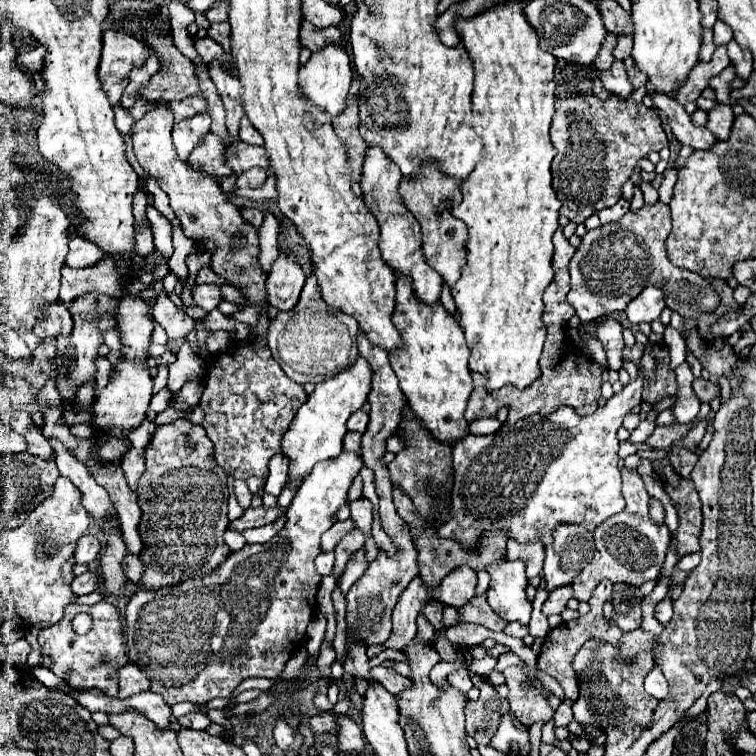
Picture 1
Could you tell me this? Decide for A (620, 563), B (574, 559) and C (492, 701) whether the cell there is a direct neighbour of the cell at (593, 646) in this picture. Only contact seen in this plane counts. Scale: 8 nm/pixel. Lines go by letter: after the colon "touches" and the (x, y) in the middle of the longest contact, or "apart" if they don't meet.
A: apart
B: apart
C: apart

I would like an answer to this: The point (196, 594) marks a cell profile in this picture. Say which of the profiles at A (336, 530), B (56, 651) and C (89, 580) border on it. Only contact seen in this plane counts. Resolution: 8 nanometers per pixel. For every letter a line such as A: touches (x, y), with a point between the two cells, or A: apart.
A: touches (321, 535)
B: touches (124, 638)
C: apart

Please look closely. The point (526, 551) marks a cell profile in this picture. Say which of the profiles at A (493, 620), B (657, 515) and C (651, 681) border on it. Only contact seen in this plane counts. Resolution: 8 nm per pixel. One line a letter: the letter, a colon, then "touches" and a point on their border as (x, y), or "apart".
A: apart
B: apart
C: apart

